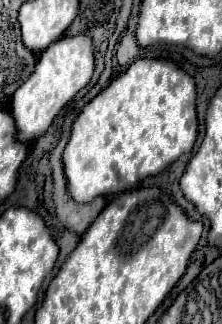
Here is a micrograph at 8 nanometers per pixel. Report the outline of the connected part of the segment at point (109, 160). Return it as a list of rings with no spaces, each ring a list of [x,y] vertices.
[[[140,58],[130,68],[114,78],[96,98],[92,98],[72,124],[70,140],[64,148],[64,174],[70,196],[76,202],[92,202],[96,196],[120,194],[132,190],[140,180],[160,174],[178,156],[194,148],[198,136],[196,120],[196,86],[194,80],[170,60]]]

